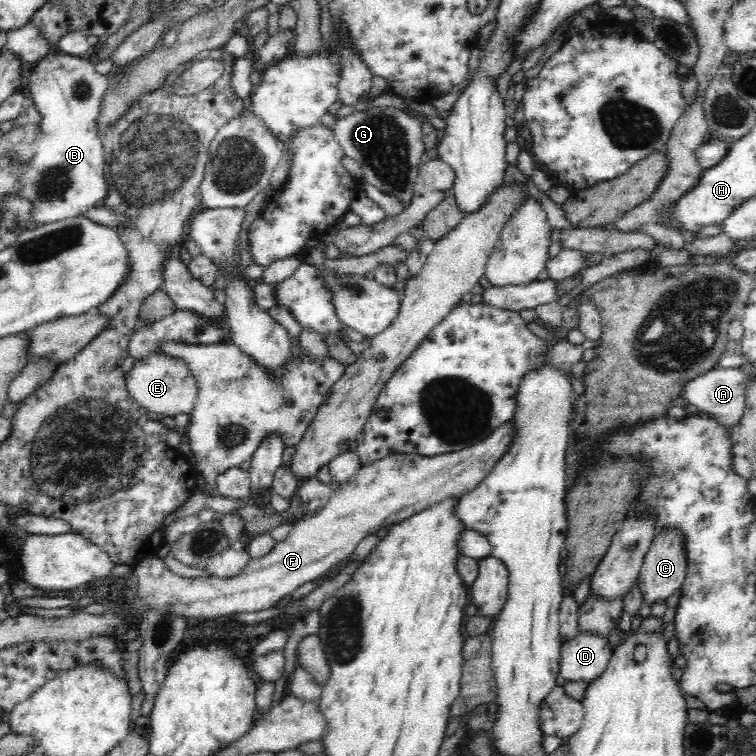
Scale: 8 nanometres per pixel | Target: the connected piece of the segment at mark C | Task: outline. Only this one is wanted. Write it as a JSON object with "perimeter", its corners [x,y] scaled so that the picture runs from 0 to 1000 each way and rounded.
{"perimeter":[[[894,697],[878,700],[866,705],[862,720],[852,737],[843,775],[849,784],[849,796],[856,796],[860,802],[866,796],[880,795],[894,780],[899,780],[907,766],[907,713],[899,700]]]}

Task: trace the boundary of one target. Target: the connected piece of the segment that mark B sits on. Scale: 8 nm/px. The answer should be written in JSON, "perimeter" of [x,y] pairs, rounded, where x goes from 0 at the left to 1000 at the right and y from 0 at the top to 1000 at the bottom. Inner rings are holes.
{"perimeter":[[[69,66],[56,79],[48,82],[38,107],[41,122],[50,149],[53,149],[53,177],[45,188],[48,201],[45,206],[29,217],[29,230],[24,235],[24,259],[42,269],[40,284],[48,299],[77,294],[86,288],[98,288],[111,283],[114,276],[135,267],[143,257],[140,245],[140,213],[134,189],[134,179],[128,172],[127,155],[135,127],[140,124],[144,101],[135,99],[124,91],[126,81],[120,74],[90,74]]]}

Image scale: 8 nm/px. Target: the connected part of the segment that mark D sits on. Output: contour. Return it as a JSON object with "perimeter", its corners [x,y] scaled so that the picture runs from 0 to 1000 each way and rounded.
{"perimeter":[[[766,832],[759,844],[742,851],[739,893],[779,905],[804,881],[810,861],[802,844]]]}

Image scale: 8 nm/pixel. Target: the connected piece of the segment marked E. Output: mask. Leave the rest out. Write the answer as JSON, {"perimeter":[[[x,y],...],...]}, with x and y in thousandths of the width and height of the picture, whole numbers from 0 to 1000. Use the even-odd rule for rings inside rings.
{"perimeter":[[[201,467],[197,472],[187,474],[177,487],[165,495],[167,509],[172,524],[193,541],[206,545],[214,554],[220,550],[231,552],[234,548],[251,549],[257,540],[262,511],[261,501],[239,474]]]}

